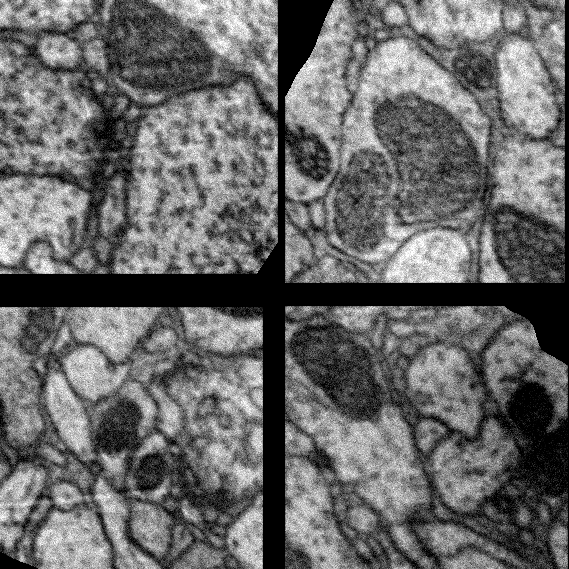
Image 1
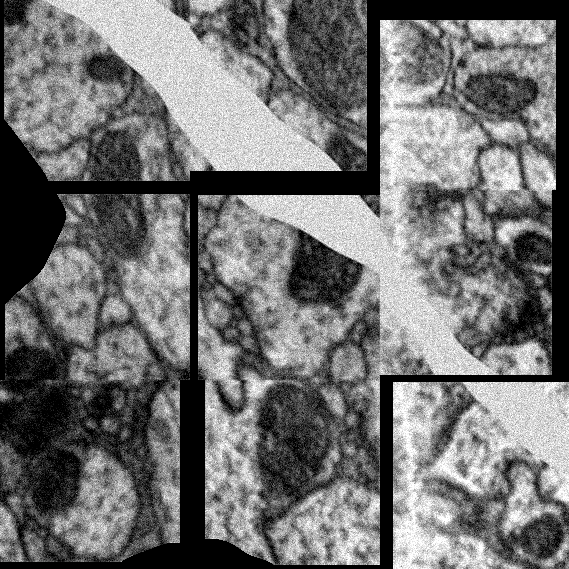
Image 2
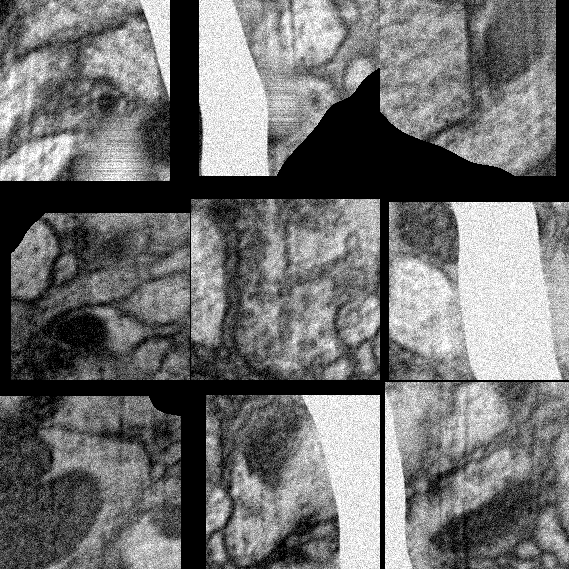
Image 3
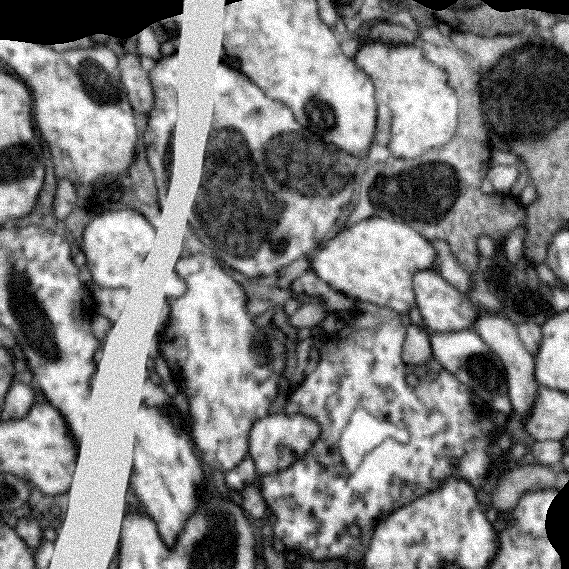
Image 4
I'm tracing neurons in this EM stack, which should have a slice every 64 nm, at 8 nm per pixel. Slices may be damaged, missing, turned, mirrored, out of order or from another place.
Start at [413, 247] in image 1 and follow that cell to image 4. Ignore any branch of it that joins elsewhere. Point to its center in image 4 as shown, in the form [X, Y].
[376, 261]

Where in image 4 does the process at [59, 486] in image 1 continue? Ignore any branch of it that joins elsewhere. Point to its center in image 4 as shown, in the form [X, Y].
[530, 335]

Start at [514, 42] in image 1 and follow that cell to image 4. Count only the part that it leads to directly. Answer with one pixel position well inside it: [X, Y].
[118, 243]

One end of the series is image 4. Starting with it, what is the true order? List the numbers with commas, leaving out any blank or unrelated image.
4, 3, 2, 1

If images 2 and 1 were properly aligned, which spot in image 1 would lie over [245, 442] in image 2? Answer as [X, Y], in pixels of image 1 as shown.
[192, 15]

